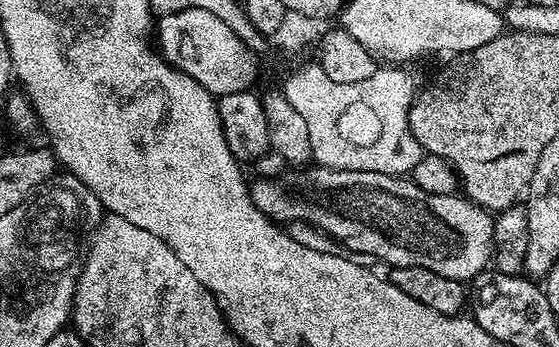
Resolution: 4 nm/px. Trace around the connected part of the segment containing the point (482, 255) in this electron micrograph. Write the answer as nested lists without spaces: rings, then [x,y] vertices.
[[[295,167],[290,171],[286,171],[280,174],[278,177],[259,177],[258,179],[252,180],[249,185],[249,192],[251,194],[251,198],[253,199],[253,203],[257,206],[261,212],[263,212],[266,217],[270,217],[272,221],[276,223],[287,223],[283,221],[304,221],[307,225],[312,225],[315,229],[320,229],[323,233],[328,233],[329,236],[332,237],[335,241],[340,241],[341,244],[344,245],[346,252],[351,255],[359,255],[355,253],[368,253],[371,257],[376,257],[379,261],[384,261],[387,264],[387,267],[425,267],[425,271],[437,271],[437,275],[445,275],[445,279],[457,279],[458,281],[462,281],[464,283],[470,283],[475,280],[475,277],[478,273],[484,272],[492,264],[492,250],[495,248],[494,243],[494,223],[495,217],[492,216],[488,210],[483,209],[479,205],[475,205],[472,201],[468,201],[466,197],[462,195],[456,195],[455,193],[450,193],[449,195],[433,195],[432,193],[426,193],[425,191],[421,191],[421,187],[417,187],[415,182],[408,179],[406,176],[400,175],[398,177],[394,177],[393,175],[385,175],[384,173],[378,173],[377,171],[345,171],[344,169],[325,169],[322,167]]]

